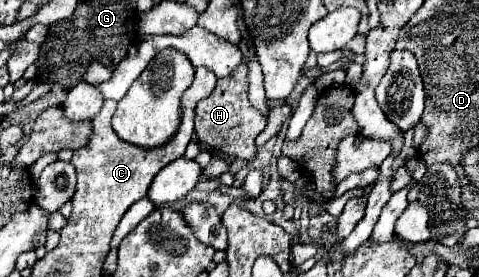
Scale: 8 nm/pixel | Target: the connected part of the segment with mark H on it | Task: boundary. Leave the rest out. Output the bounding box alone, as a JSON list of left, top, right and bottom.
[195,64,267,160]

